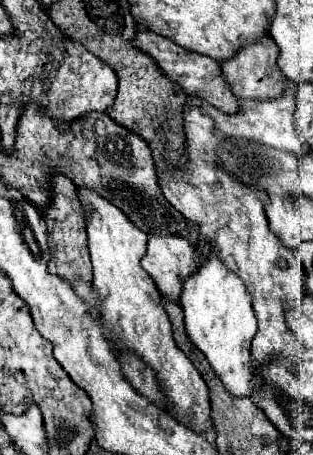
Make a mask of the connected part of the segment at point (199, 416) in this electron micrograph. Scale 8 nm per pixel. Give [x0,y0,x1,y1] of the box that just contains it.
[77,187,211,433]

